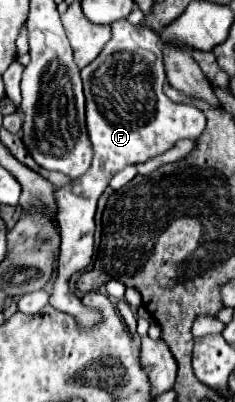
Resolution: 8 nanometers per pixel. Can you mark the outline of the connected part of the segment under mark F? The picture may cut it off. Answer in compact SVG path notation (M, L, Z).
M115 20L111 30L113 38L105 44L99 56L81 70L87 98L87 130L95 152L93 164L81 178L63 188L55 188L61 248L49 304L61 312L73 314L83 328L91 328L91 324L101 320L101 316L91 308L83 308L81 300L69 290L67 280L73 272L83 270L91 262L95 232L93 216L97 200L107 188L111 176L125 166L135 166L167 152L177 140L195 140L205 130L205 116L199 108L191 104L175 104L163 94L165 70L157 34L143 24L133 26L127 20Z

